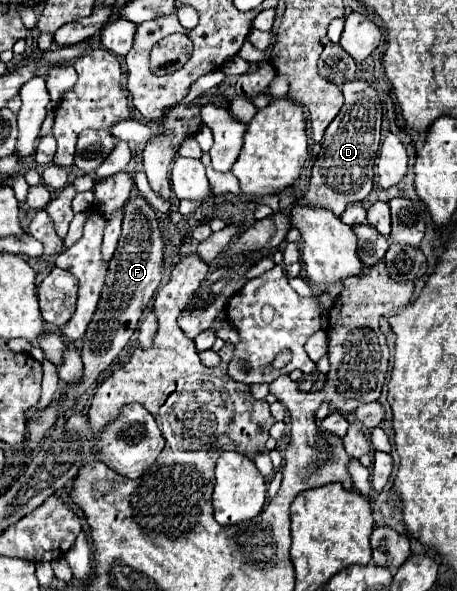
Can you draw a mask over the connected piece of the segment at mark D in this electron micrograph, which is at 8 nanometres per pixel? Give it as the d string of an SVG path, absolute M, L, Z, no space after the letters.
M350 80L342 84L344 106L340 114L330 122L320 154L312 168L312 180L308 192L296 202L308 206L330 208L340 216L348 204L362 202L372 190L372 166L380 146L380 124L382 124L382 104L378 92L362 80Z

